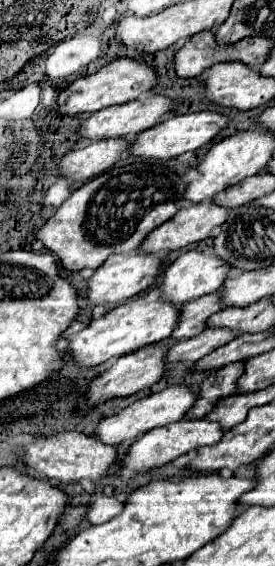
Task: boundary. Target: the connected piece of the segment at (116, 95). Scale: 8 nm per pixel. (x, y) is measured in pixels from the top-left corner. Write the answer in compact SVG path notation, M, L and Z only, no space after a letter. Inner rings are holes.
M115 59L109 65L101 67L97 73L75 79L67 89L63 89L57 97L57 113L61 115L81 115L81 113L95 113L99 109L111 107L111 105L123 105L129 103L143 93L151 91L153 83L157 81L157 73L153 67L145 67L145 63L135 61L135 59Z

